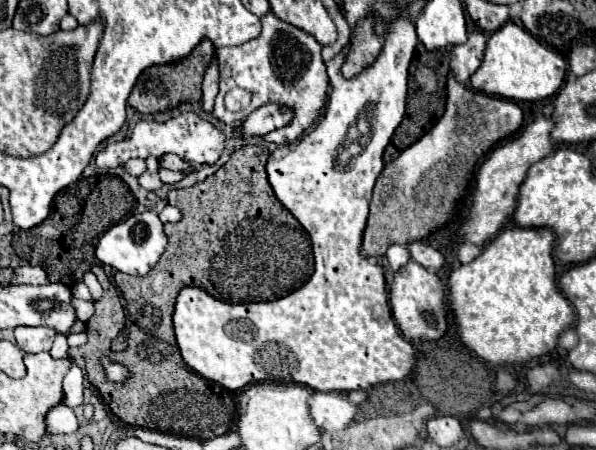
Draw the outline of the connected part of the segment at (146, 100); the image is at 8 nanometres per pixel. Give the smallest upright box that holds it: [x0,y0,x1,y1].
[128,39,214,115]

